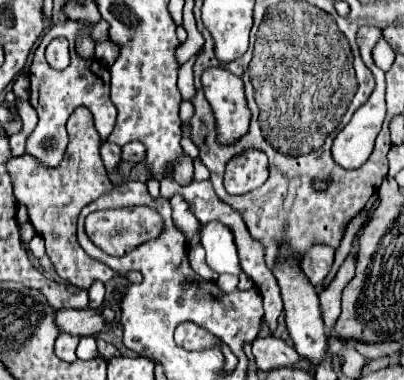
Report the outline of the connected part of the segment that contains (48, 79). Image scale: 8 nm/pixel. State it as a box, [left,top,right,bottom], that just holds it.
[25,20,117,168]

